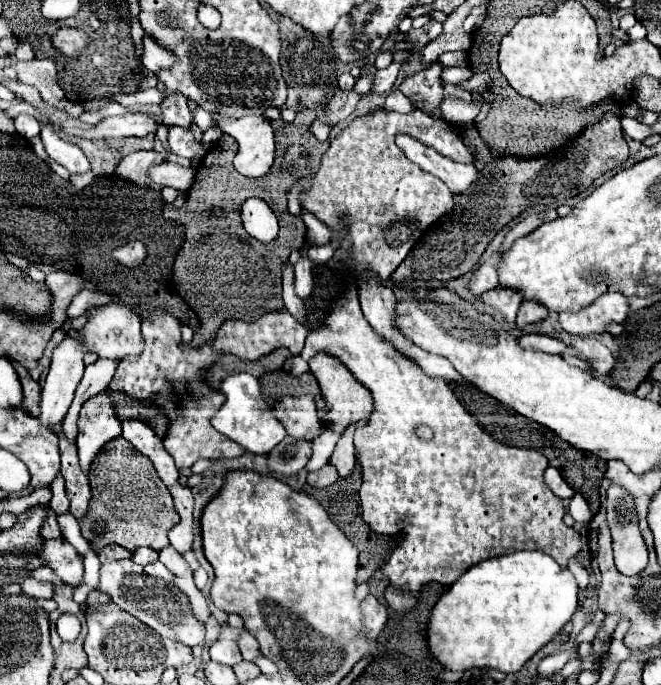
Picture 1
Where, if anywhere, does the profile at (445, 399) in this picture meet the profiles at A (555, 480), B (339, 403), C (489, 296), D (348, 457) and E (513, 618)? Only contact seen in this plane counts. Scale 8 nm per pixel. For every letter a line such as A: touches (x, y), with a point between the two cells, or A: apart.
A: touches (548, 486)
B: touches (351, 375)
C: apart
D: touches (353, 440)
E: touches (507, 554)

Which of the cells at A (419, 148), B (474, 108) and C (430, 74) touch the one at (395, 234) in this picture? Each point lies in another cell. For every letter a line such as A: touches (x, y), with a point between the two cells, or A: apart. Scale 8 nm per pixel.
A: touches (435, 149)
B: touches (447, 120)
C: touches (428, 114)

